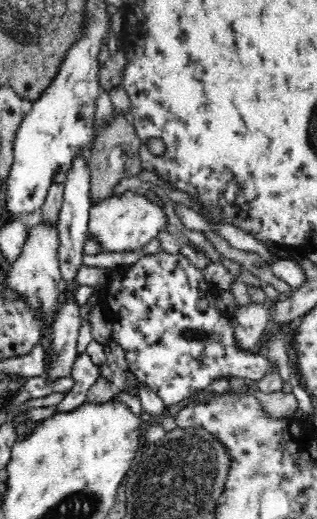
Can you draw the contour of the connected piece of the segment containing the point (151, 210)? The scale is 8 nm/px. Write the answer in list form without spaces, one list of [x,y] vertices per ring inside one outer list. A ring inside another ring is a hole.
[[[125,191],[119,197],[109,197],[97,205],[91,207],[89,215],[89,235],[93,239],[99,239],[105,253],[133,253],[141,251],[145,245],[149,245],[153,239],[159,239],[161,233],[167,233],[167,215],[165,205],[159,201],[159,197],[149,195],[147,191],[135,193]]]

